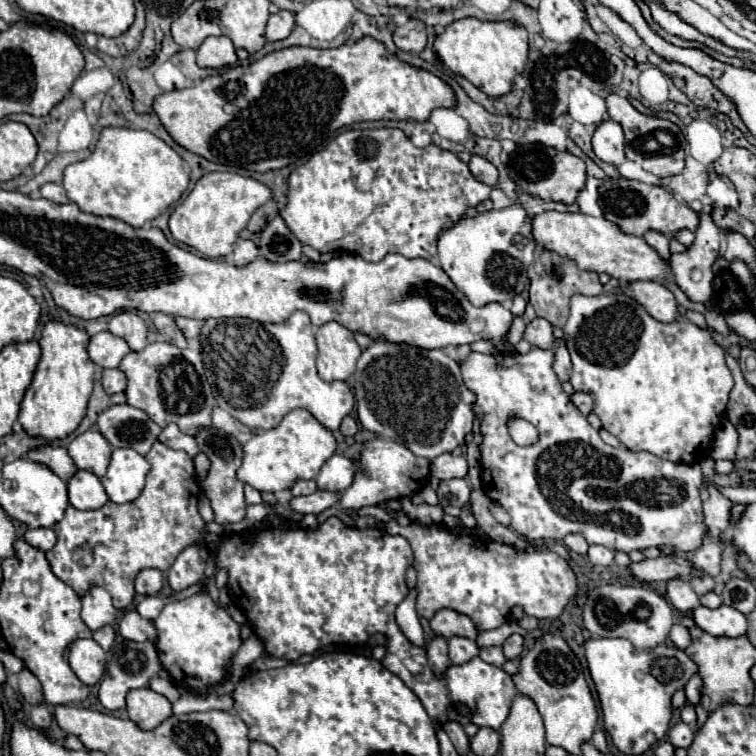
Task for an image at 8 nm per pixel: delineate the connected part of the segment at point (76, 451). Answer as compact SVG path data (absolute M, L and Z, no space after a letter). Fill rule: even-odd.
M89 429L69 443L67 453L77 469L91 471L97 477L103 477L109 467L111 445L97 429Z

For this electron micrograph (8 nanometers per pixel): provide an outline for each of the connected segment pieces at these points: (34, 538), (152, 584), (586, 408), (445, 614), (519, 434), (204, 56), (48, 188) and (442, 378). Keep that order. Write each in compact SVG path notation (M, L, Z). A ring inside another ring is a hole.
M39 527L39 529L29 529L27 533L25 533L25 541L31 545L31 547L35 547L35 549L41 549L41 551L49 551L49 549L53 549L53 545L55 545L55 531L53 529L43 529L43 527Z
M143 569L135 577L135 593L155 595L163 587L163 573L159 569Z
M575 393L575 395L571 397L571 401L573 401L573 405L575 405L583 415L589 415L589 413L593 411L593 397L587 395L587 393Z
M441 609L435 613L435 617L429 621L431 629L435 635L443 635L445 639L449 637L467 637L467 639L475 639L479 635L479 631L475 629L473 621L467 615L461 615L457 611L451 609Z
M523 419L509 421L509 431L517 445L531 445L531 443L537 443L537 439L539 439L539 431Z
M207 37L201 47L197 49L197 65L199 67L233 67L237 65L237 55L231 39L227 37Z
M47 183L47 185L43 185L43 187L41 187L41 195L43 195L45 199L53 201L53 203L59 203L59 205L63 205L63 203L69 201L67 195L65 195L65 189L63 189L61 185L57 185L57 183Z
M383 339L373 341L373 345L363 351L357 361L355 399L359 421L367 431L403 443L413 455L427 459L435 459L437 455L449 453L459 447L471 431L475 419L471 409L475 395L463 385L459 365L451 357L447 357L441 349L423 351L409 345L393 345Z

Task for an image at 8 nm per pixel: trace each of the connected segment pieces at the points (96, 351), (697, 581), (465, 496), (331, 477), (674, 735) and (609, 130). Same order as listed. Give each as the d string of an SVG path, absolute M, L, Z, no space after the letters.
M109 331L93 335L89 339L89 345L87 345L89 359L99 367L119 367L121 359L129 351L131 351L129 345L121 337L111 335Z
M709 575L691 577L691 579L689 579L689 583L691 583L691 587L695 589L695 593L697 593L697 595L705 595L705 593L713 591L713 587L715 587L715 579L713 579L713 577L709 577Z
M451 479L451 481L441 481L439 487L437 487L437 497L439 497L439 503L443 505L443 497L447 501L447 505L455 507L455 509L461 509L467 501L469 501L469 485L465 479Z
M333 455L319 471L317 487L325 491L345 491L353 483L355 467L353 463L343 455Z
M677 723L671 731L669 731L669 743L677 749L677 747L689 747L693 741L693 727L687 723Z
M609 119L597 125L593 135L593 151L601 161L611 165L621 165L625 161L623 147L625 147L625 139L619 123Z

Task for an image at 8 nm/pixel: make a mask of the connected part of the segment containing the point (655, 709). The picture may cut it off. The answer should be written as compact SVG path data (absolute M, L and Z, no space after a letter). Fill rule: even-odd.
M589 639L585 643L585 657L599 695L603 725L611 735L613 745L625 755L641 755L651 745L661 741L673 715L673 693L681 689L691 679L691 675L697 673L695 663L685 655L685 651L667 645L659 645L649 651L637 651L627 639ZM661 657L675 657L683 669L683 675L669 683L657 681L651 675L651 665Z

